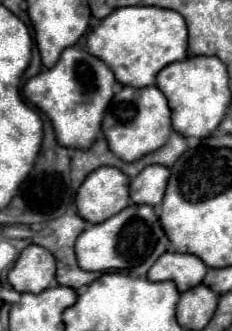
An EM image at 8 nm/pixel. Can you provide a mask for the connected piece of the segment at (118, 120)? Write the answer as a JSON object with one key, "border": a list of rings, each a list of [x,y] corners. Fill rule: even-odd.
{"border":[[[156,85],[142,87],[142,89],[120,87],[120,91],[116,91],[116,95],[112,97],[102,119],[102,133],[106,135],[110,151],[126,163],[132,163],[160,149],[168,141],[170,131],[172,131],[170,109],[162,91]]]}

